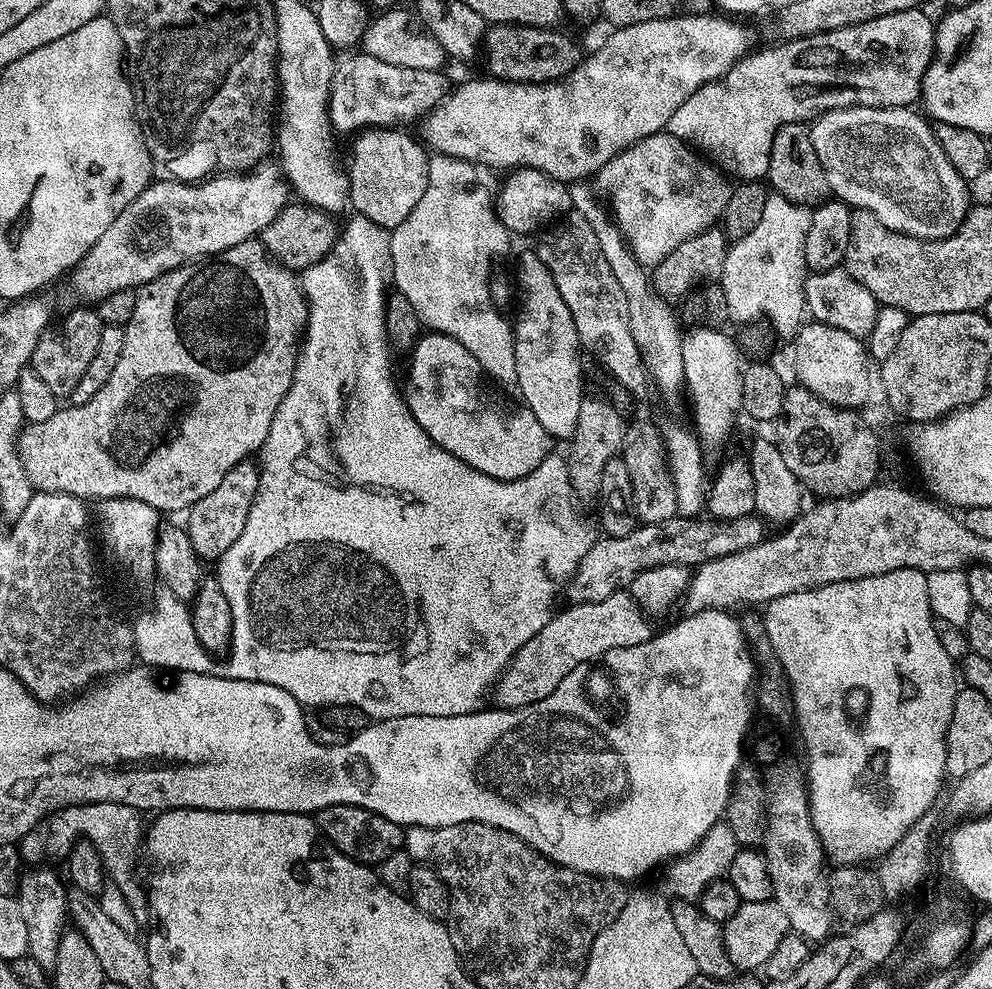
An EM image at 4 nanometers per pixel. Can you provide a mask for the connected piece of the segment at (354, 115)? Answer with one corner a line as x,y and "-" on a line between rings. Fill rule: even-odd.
357,54
349,60
340,60
332,75
332,93
328,95
328,123
333,133
359,133
373,126
415,125
433,112
450,91
450,83
443,71
410,70
390,66
379,58

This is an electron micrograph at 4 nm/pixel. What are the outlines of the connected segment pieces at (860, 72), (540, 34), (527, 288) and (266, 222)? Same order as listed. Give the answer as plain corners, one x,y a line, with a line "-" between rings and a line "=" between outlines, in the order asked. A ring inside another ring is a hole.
923,7
898,10
894,14
879,16
873,20
867,20
849,28
819,32
813,36
803,36
800,40
779,42
780,44
774,45
773,48
764,48
761,52
759,50
753,51
751,54
739,60
722,78
718,78
714,82
710,82
706,86
694,90
694,94
690,94
690,98
686,98
686,102
682,102
682,106
678,106
678,110
674,110
674,114
670,117
670,122
666,130
674,138
684,141
689,146
695,146
701,153
707,154
709,157
716,156
712,157
715,163
729,177
735,178
737,176
735,179
740,182
763,181
767,177
768,167
770,166
774,134
782,126
811,122
824,112
838,110
839,108
906,108
915,105
915,100
917,103
921,99
924,75
936,55
936,24
924,11
925,9
=
494,24
487,29
482,45
488,55
488,68
493,77
513,84
550,84
563,81
580,64
582,51
560,30
530,28
527,24
=
536,250
524,252
517,258
514,284
517,289
524,288
524,301
520,304
520,313
517,314
516,320
514,319
512,329
514,357
517,362
516,384
518,389
520,388
521,394
524,395
523,403
532,411
534,418
538,418
538,422
542,422
542,426
548,431
549,436
557,441
567,441
578,426
578,406
584,401
586,395
584,380
580,377
582,349
578,331
575,330
574,318
571,317
565,299
558,292
553,275
539,258
=
261,162
255,168
248,169
246,174
216,174
216,177
209,184
183,184
182,181
178,180
179,178
160,178
149,184
146,190
142,190
142,194
138,194
138,198
134,198
134,202
130,202
130,206
126,206
126,210
122,210
122,214
118,214
118,218
114,218
114,222
110,222
110,226
106,229
106,234
102,234
102,238
98,238
98,242
94,242
91,250
72,269
70,279
72,279
73,290
78,295
85,296
88,299
85,301
88,302
106,298
106,294
114,294
114,290
126,290
127,288
139,290
145,284
149,284
154,278
158,278
170,270
210,256
216,256
220,252
230,250
242,242
259,237
260,232
266,230
266,226
270,226
270,222
274,222
274,218
278,218
278,214
290,203
290,185
285,180
283,172
280,171
279,163
268,163

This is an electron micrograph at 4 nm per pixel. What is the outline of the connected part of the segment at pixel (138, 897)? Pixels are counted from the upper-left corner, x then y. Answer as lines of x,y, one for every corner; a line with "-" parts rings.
71,804
69,808
61,808
59,813
51,817
52,825
48,828
48,844
52,851
67,853
77,840
83,838
91,842
104,863
107,879
116,883
122,899
128,903
134,919
140,926
148,922
148,897
145,889
136,881
132,871
136,868
136,852
142,848
141,813
134,808
122,808
107,804

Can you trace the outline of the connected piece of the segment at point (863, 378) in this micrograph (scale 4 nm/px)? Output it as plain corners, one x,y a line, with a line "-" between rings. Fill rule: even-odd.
808,322
801,327
794,337
796,343
796,377
822,402
830,402
835,408
863,409
868,395
874,388
874,376
868,373
870,357
866,344
861,337
846,334
846,330
838,330
838,326
826,326

